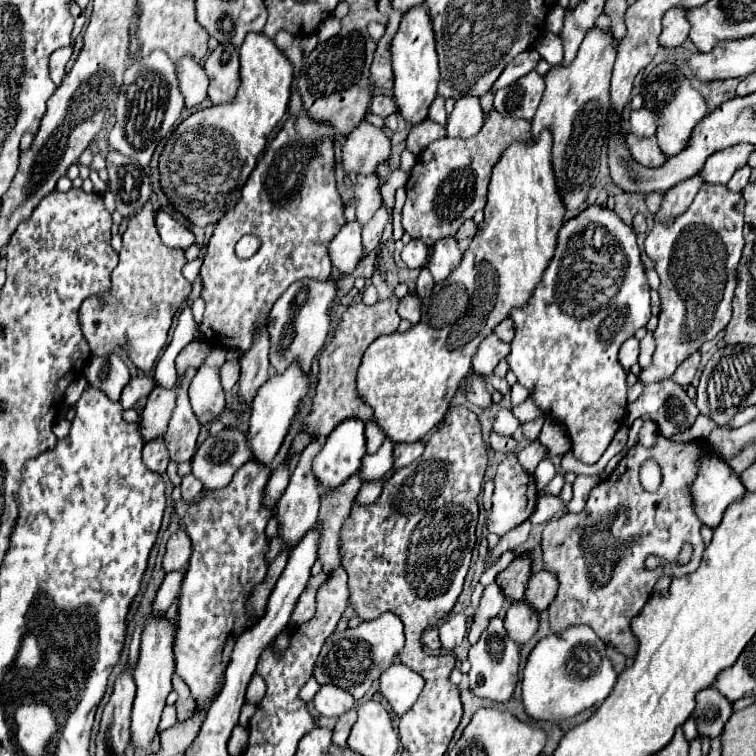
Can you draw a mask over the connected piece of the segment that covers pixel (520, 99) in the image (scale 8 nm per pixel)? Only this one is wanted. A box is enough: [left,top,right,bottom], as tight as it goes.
[495,71,543,121]

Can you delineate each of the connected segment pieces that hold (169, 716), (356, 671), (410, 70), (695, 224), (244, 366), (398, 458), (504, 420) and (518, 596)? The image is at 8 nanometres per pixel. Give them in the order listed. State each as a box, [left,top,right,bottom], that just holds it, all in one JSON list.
[[159,705,177,731],[313,613,405,701],[391,5,439,125],[639,185,743,385],[239,327,269,405],[393,441,425,471],[493,407,519,435],[495,553,531,601]]

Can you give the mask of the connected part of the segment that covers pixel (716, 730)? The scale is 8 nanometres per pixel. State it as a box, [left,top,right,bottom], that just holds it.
[693,687,733,739]

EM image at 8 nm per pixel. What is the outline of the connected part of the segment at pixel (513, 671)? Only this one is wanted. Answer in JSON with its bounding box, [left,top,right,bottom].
[469,617,519,703]

